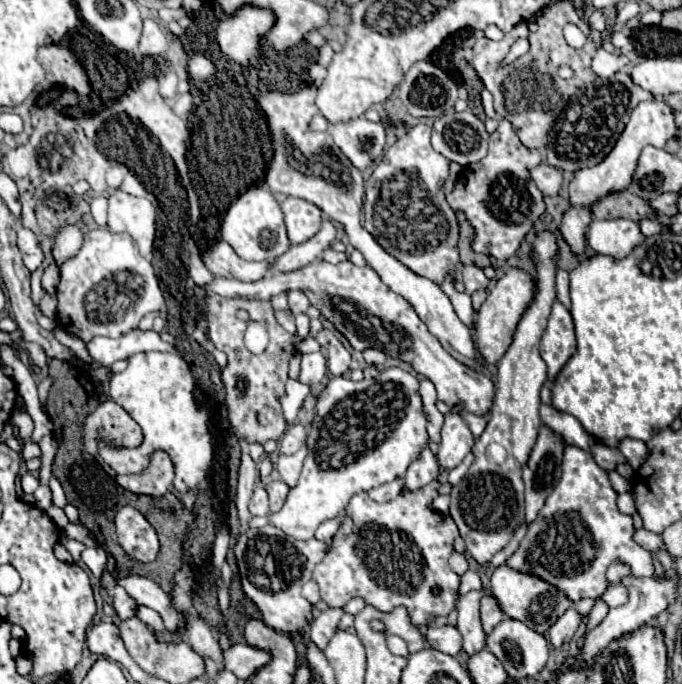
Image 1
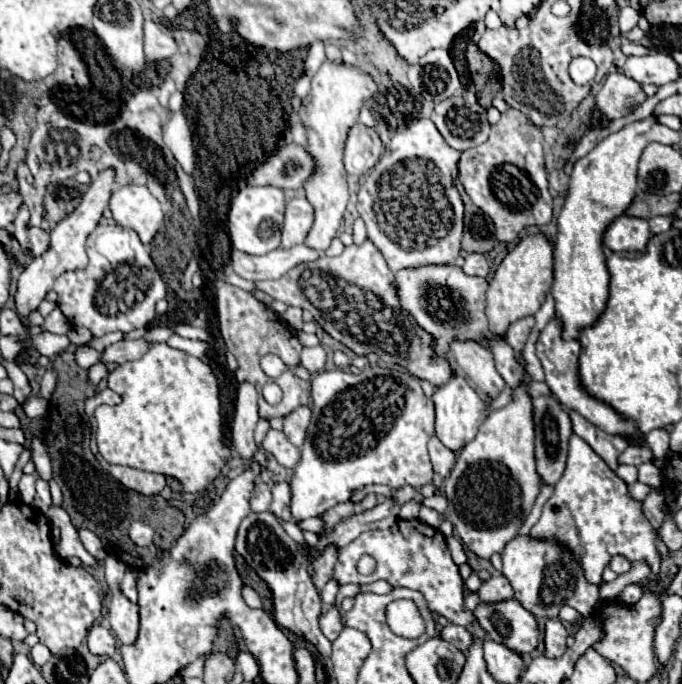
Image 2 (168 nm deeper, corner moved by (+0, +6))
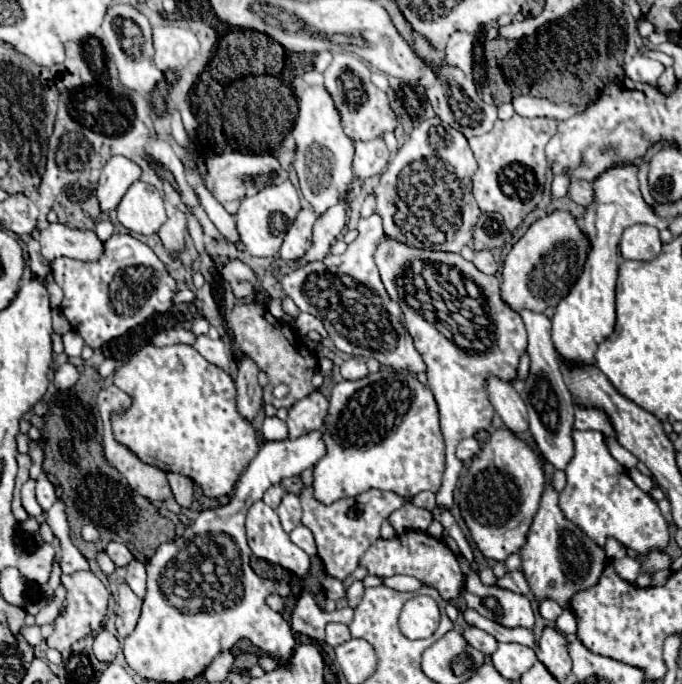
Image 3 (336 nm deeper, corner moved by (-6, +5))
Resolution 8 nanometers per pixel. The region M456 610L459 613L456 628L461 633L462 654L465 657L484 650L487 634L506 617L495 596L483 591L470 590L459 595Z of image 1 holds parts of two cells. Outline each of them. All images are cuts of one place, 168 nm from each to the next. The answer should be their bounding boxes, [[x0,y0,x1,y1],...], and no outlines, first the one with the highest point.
[[456,590,487,657],[480,592,506,634]]

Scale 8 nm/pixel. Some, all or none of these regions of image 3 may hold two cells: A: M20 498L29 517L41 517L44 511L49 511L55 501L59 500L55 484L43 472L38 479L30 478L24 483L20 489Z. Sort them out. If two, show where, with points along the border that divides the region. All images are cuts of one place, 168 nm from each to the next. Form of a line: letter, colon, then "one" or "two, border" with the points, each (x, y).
A: two, border (35, 480), (33, 493), (43, 511)

